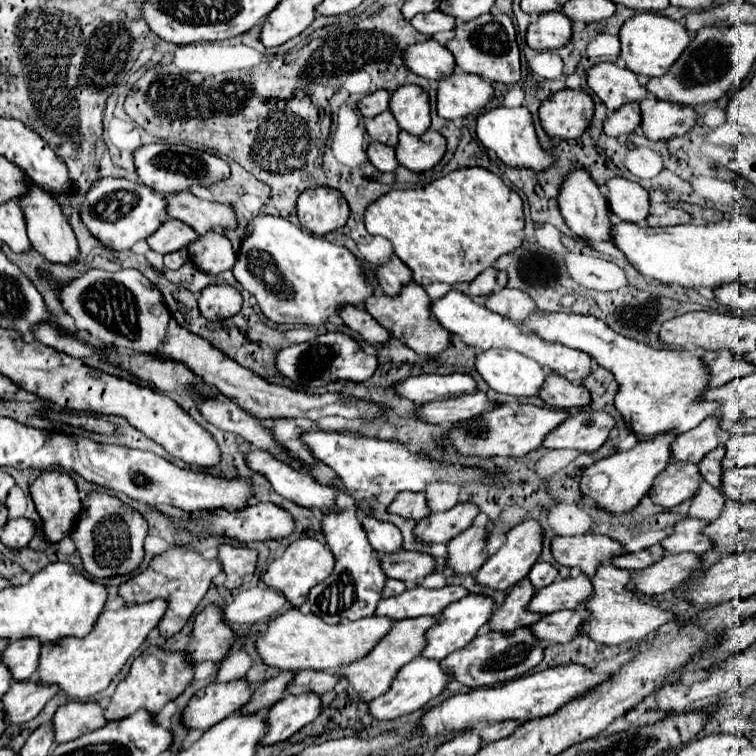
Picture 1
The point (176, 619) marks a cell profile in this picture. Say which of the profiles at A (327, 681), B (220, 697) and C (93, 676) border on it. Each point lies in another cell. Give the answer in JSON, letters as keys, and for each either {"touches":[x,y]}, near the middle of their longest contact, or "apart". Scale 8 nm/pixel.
{"A":"apart","B":"apart","C":{"touches":[153,600]}}

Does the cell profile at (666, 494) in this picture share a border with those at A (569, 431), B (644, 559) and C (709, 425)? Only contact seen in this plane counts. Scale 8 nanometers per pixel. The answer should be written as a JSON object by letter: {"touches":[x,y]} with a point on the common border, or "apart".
{"A":"apart","B":"apart","C":{"touches":[684,461]}}

